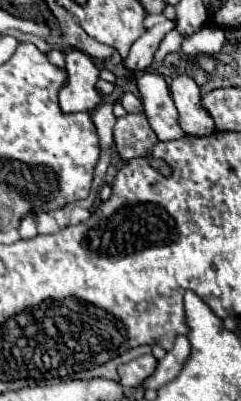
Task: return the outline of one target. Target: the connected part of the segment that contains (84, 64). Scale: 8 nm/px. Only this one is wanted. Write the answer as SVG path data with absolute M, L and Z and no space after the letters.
M70 50L66 52L66 72L68 84L60 90L62 112L92 112L102 100L94 88L98 80L98 68L84 52Z

